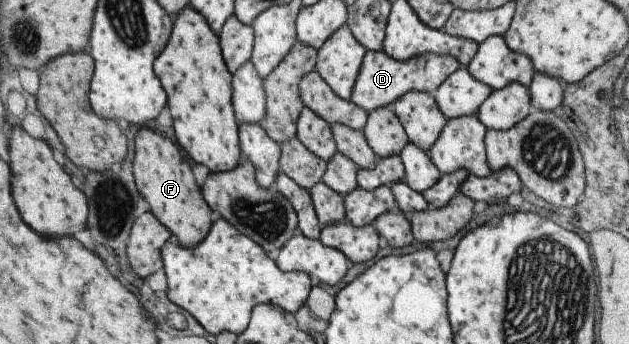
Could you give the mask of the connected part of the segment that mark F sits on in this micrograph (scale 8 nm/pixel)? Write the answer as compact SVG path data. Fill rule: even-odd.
M142 127L136 135L136 155L133 160L133 177L135 185L138 189L136 195L140 199L146 199L146 203L150 205L149 212L170 231L172 235L176 235L180 246L186 249L197 247L208 236L212 223L212 210L204 201L201 187L195 181L192 167L188 165L186 157L182 155L179 145L172 143L168 137L156 135L156 132L150 128Z

